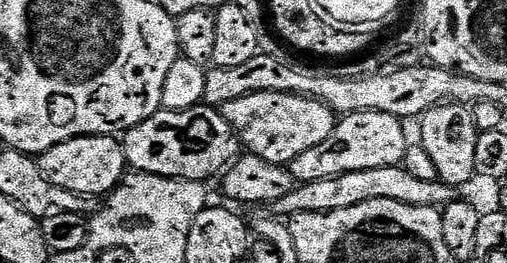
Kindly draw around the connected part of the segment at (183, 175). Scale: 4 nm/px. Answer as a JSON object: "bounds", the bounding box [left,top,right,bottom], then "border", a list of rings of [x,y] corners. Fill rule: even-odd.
{"bounds":[122,105,241,181],"border":[[[200,105],[192,111],[168,111],[160,109],[149,121],[129,129],[122,136],[123,152],[127,158],[127,166],[132,172],[140,175],[156,175],[170,179],[188,179],[189,181],[211,181],[211,178],[222,176],[232,162],[241,155],[241,144],[235,132],[231,130],[229,121],[225,121],[222,110]]]}

